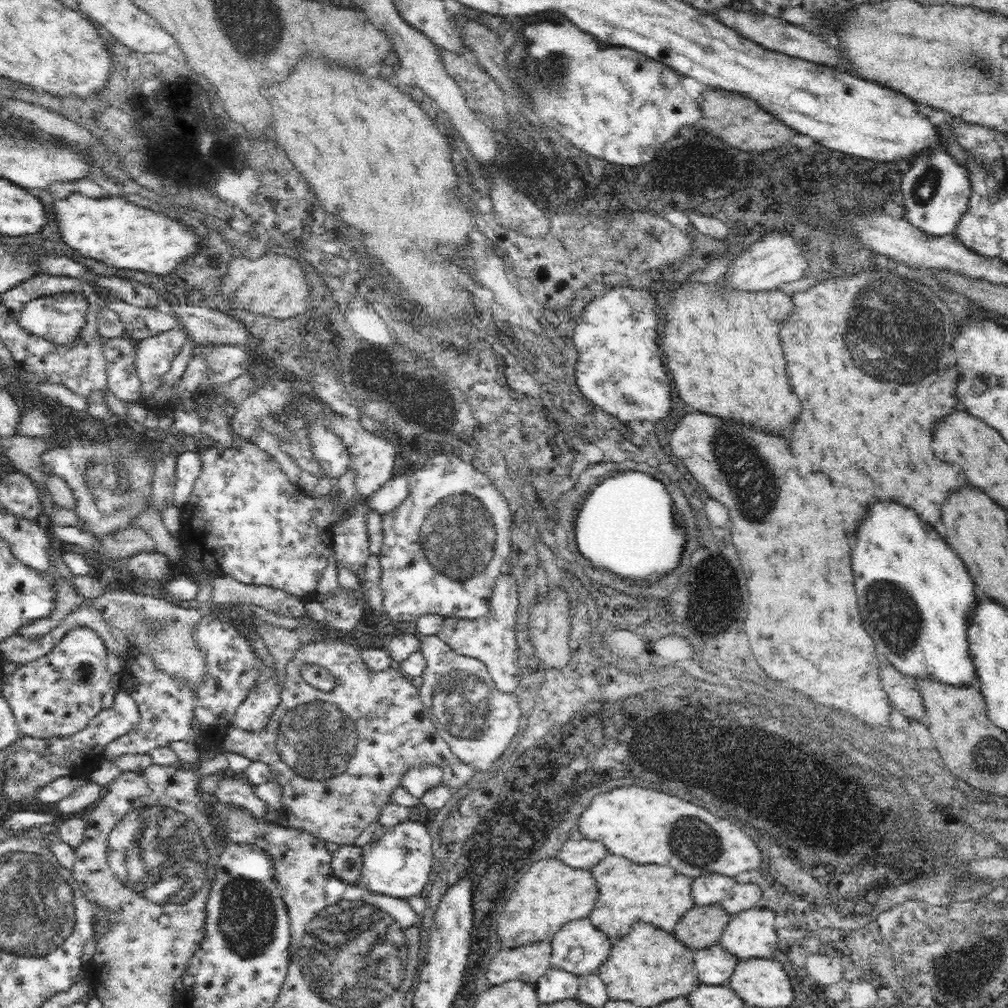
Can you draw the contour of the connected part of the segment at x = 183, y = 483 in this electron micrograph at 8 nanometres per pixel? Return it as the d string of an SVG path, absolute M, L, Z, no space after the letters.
M186 451L175 457L175 490L174 504L183 508L193 491L200 468L199 453Z

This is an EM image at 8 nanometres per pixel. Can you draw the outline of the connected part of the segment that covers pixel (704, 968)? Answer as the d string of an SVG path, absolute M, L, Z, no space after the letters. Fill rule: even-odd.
M719 944L693 951L694 968L699 980L706 985L724 985L729 981L735 965L739 962Z

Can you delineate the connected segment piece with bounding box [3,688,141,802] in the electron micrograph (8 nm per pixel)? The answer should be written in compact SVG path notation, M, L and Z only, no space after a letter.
M124 688L114 691L114 705L110 709L102 709L86 728L66 738L48 740L32 739L21 735L21 741L15 746L15 752L5 760L4 770L11 772L13 778L6 781L4 792L10 800L18 801L31 798L31 792L38 785L61 777L88 778L94 768L101 765L104 748L115 738L128 734L138 726L141 712L131 693Z

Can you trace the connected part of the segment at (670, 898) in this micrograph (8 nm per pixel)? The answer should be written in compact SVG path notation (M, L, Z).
M606 856L590 868L590 874L598 886L598 898L590 912L590 922L610 938L628 934L636 922L646 922L672 932L682 914L692 908L690 878L676 874L668 866L634 866L620 856Z

